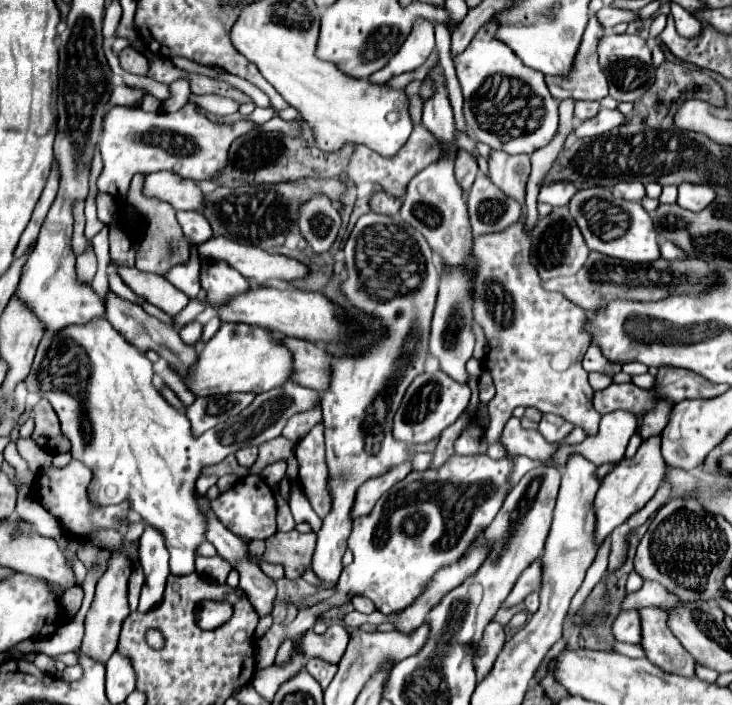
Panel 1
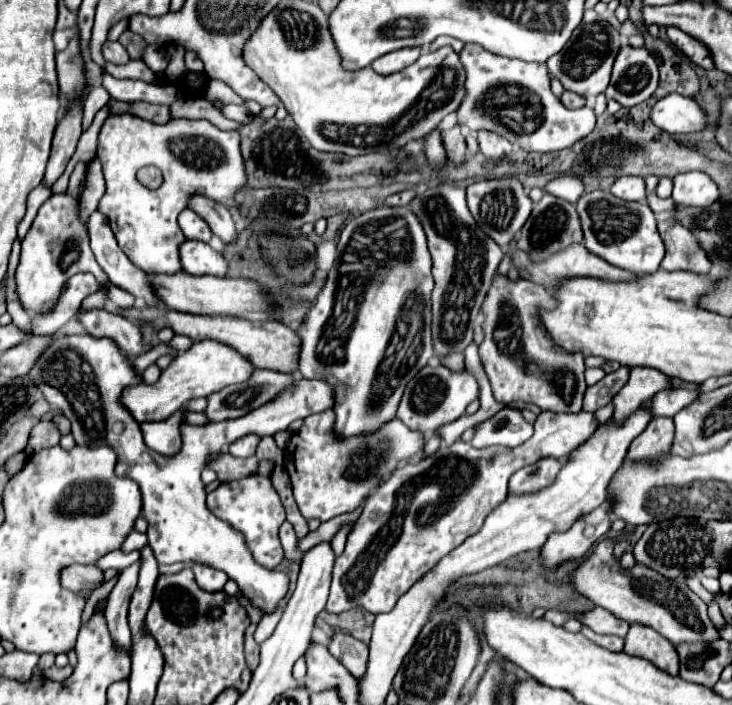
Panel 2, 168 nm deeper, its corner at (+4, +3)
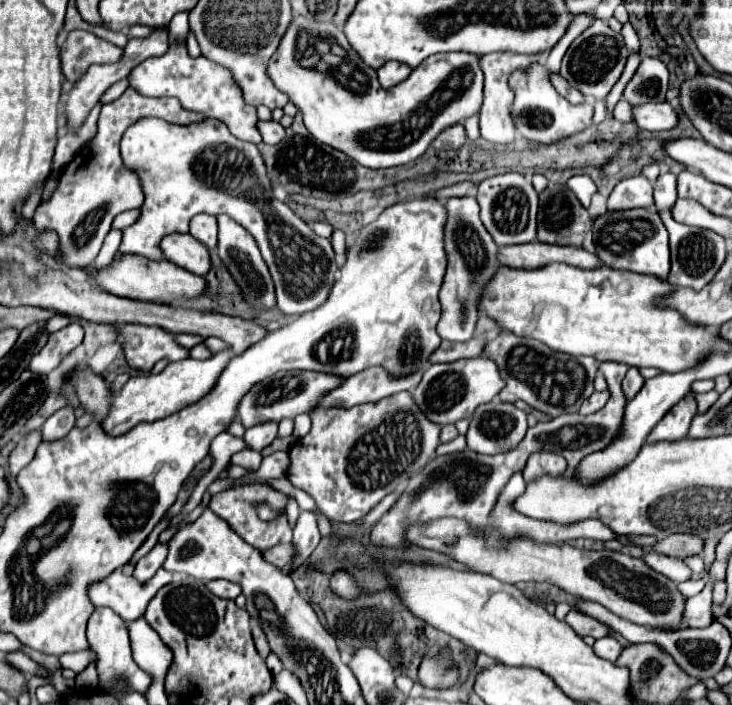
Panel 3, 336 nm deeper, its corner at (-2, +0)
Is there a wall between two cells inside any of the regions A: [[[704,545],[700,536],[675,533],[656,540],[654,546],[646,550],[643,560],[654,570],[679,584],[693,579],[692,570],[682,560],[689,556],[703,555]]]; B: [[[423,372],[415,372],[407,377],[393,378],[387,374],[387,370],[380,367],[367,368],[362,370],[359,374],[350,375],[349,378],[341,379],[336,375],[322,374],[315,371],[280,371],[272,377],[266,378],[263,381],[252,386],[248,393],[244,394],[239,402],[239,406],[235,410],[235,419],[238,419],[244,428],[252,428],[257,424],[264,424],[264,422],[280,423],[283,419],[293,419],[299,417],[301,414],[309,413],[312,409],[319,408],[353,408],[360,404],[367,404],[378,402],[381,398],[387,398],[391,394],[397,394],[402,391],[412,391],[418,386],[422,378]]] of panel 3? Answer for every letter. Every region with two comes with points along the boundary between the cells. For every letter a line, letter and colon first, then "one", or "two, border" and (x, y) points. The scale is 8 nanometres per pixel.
A: two, border (649, 550), (677, 557), (681, 560)
B: two, border (343, 379), (336, 387), (329, 389), (316, 401), (315, 408)

